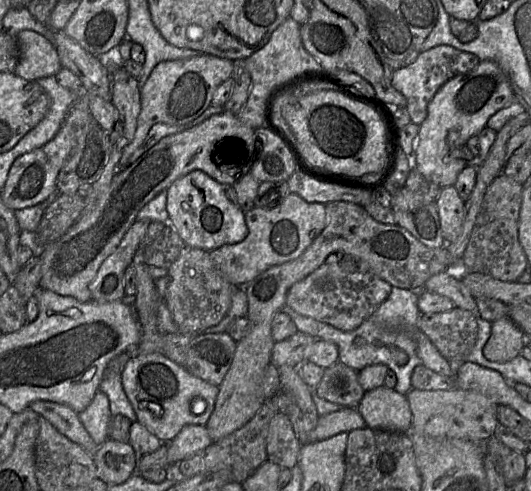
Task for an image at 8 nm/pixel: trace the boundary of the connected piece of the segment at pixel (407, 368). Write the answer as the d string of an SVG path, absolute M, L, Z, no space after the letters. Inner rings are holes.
M393 287L388 298L359 327L352 331L342 331L310 317L300 315L287 307L281 312L289 314L298 332L314 336L320 340L332 342L338 348L338 362L361 371L373 364L385 364L396 374L394 389L406 395L412 388L411 377L416 366L421 364L417 355L417 345L413 332L417 330L420 317L418 298L420 291Z

